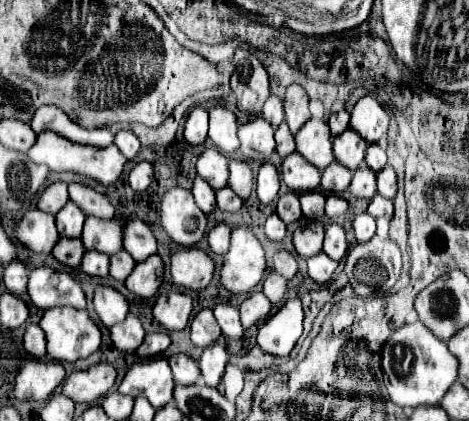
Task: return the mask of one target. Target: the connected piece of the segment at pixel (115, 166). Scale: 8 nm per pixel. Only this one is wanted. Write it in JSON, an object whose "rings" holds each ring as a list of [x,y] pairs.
{"rings":[[[51,131],[39,133],[35,145],[29,149],[27,155],[29,155],[29,161],[33,161],[35,165],[47,165],[49,171],[53,171],[53,173],[77,173],[77,175],[95,179],[97,183],[101,183],[105,187],[113,185],[119,179],[123,165],[127,163],[127,159],[121,157],[121,151],[115,145],[109,145],[105,149],[91,147],[91,145],[79,145],[79,143],[71,143],[65,137],[59,137],[57,133],[51,133]]]}

